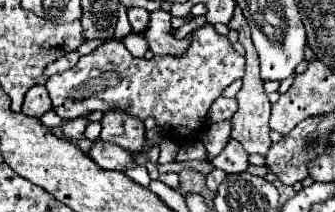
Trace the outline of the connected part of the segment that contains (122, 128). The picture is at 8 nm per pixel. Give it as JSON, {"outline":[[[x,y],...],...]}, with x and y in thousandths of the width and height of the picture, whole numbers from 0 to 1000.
{"outline":[[[328,514],[310,533],[299,656],[322,665],[322,675],[346,675],[388,722],[412,722],[412,712],[424,712],[424,693],[436,675],[430,580],[364,524]]]}

